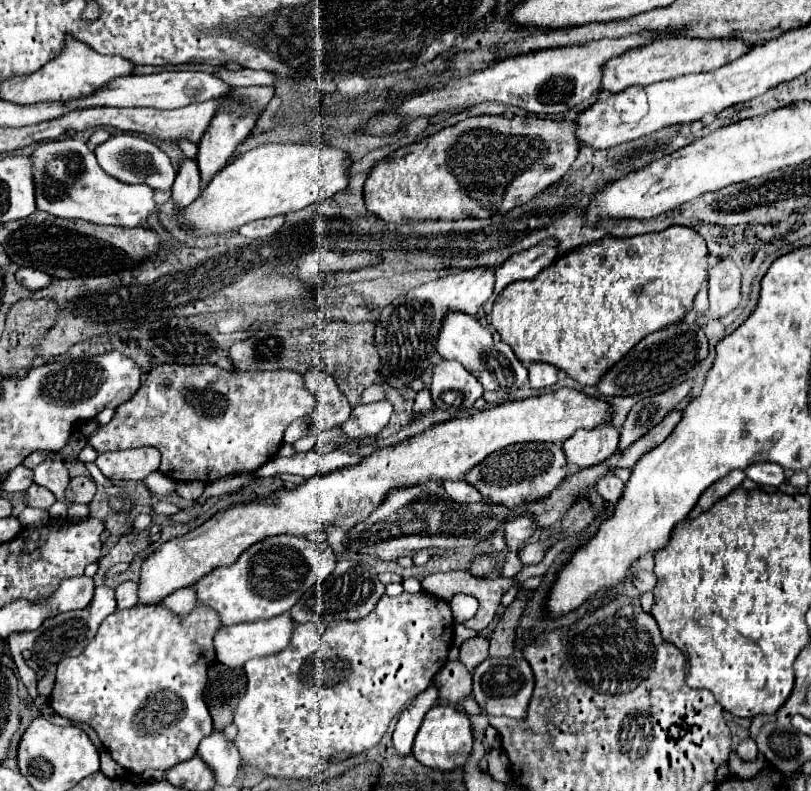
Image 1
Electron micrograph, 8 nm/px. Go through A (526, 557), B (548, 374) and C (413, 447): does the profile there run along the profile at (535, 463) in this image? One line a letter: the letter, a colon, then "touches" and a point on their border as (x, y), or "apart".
A: apart
B: apart
C: touches (509, 445)

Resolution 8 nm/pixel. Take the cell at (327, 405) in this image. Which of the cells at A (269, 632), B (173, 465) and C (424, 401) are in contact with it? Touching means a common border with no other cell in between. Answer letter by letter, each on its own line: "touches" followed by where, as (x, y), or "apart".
A: apart
B: touches (304, 416)
C: apart

